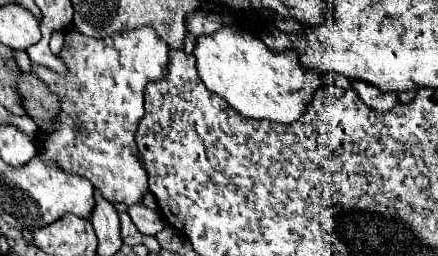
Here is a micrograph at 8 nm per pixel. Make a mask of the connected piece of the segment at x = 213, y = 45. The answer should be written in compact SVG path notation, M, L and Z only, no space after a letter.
M222 27L212 35L198 37L194 57L204 85L212 93L224 97L240 115L250 119L268 119L288 125L306 111L312 95L322 85L320 71L302 67L298 51L286 49L274 53L260 37L234 27Z

